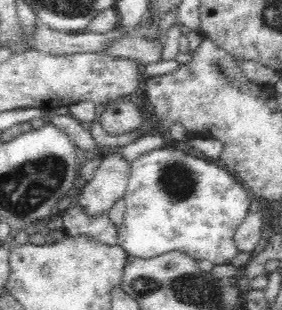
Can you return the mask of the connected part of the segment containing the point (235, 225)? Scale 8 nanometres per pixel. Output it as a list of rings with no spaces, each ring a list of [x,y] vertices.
[[[173,147],[155,149],[130,162],[130,177],[123,197],[126,211],[118,228],[118,244],[131,257],[149,258],[167,251],[179,251],[198,262],[207,259],[213,265],[229,264],[240,252],[234,237],[249,215],[251,196],[235,175],[217,163],[197,159]]]

